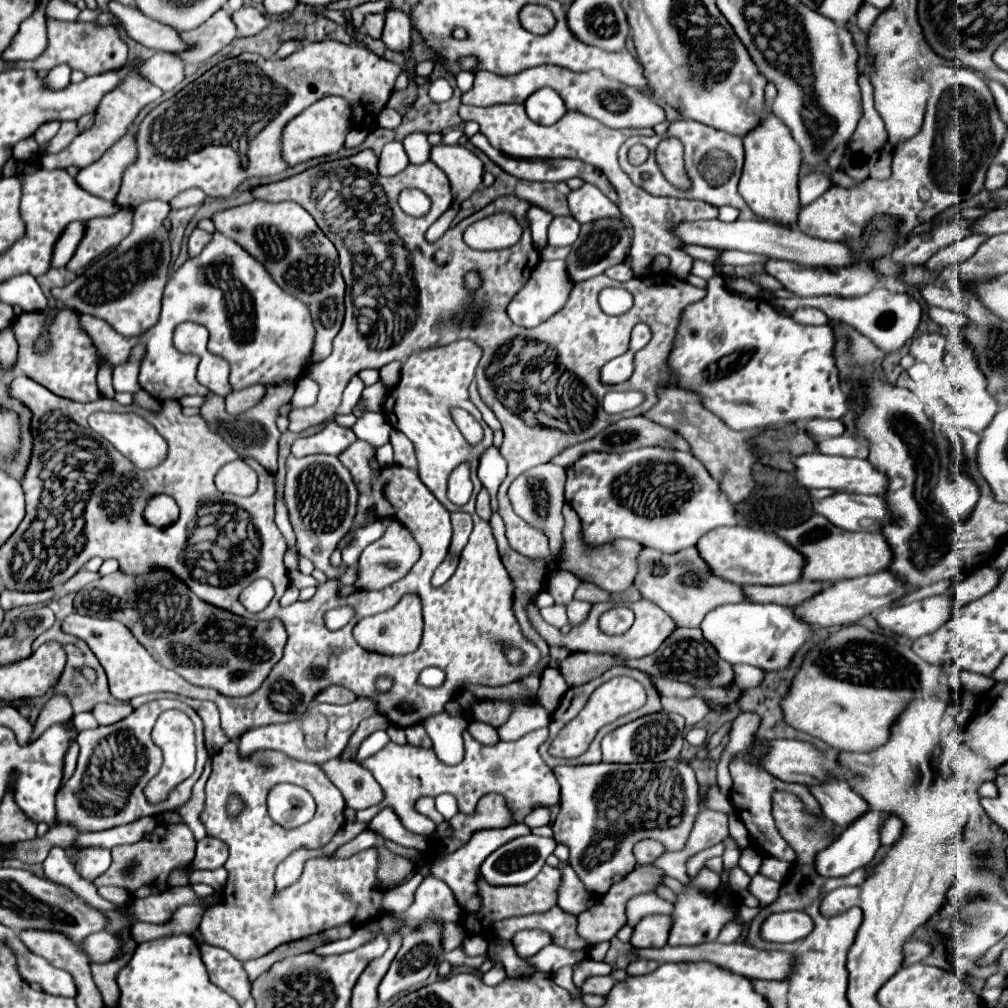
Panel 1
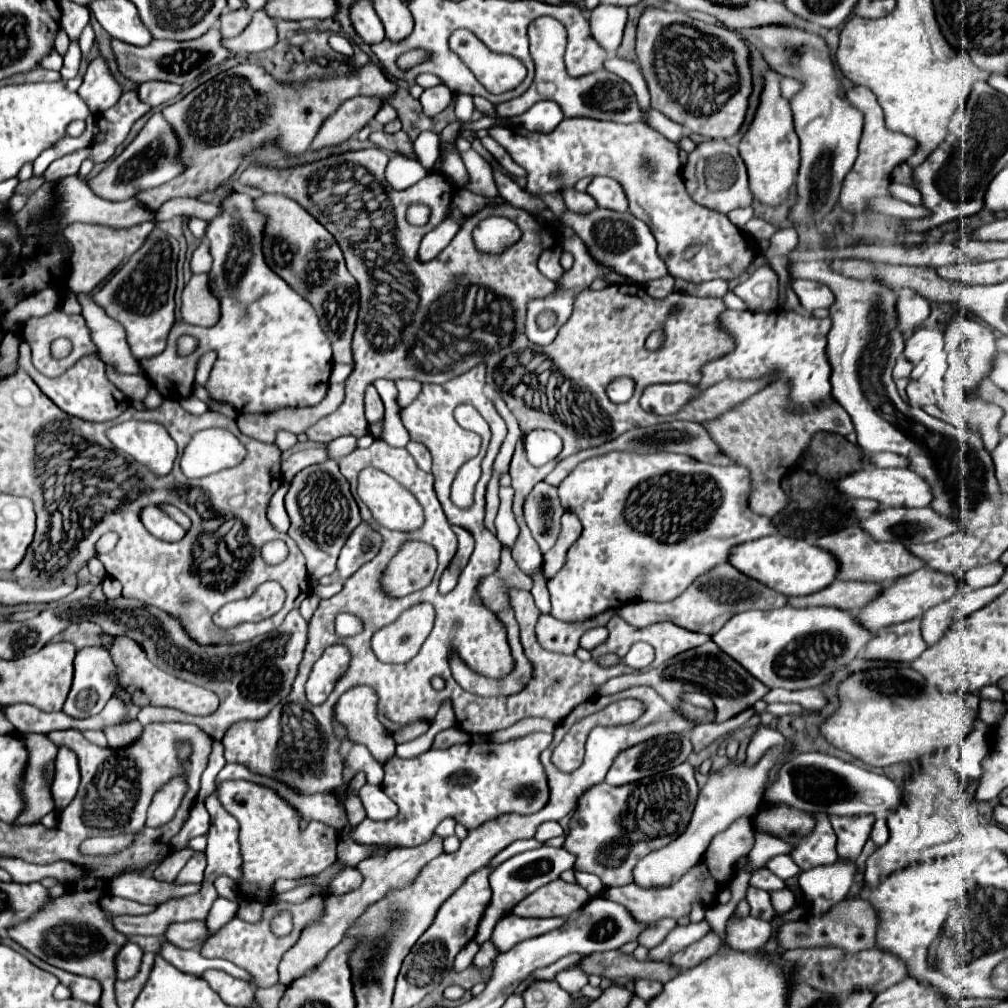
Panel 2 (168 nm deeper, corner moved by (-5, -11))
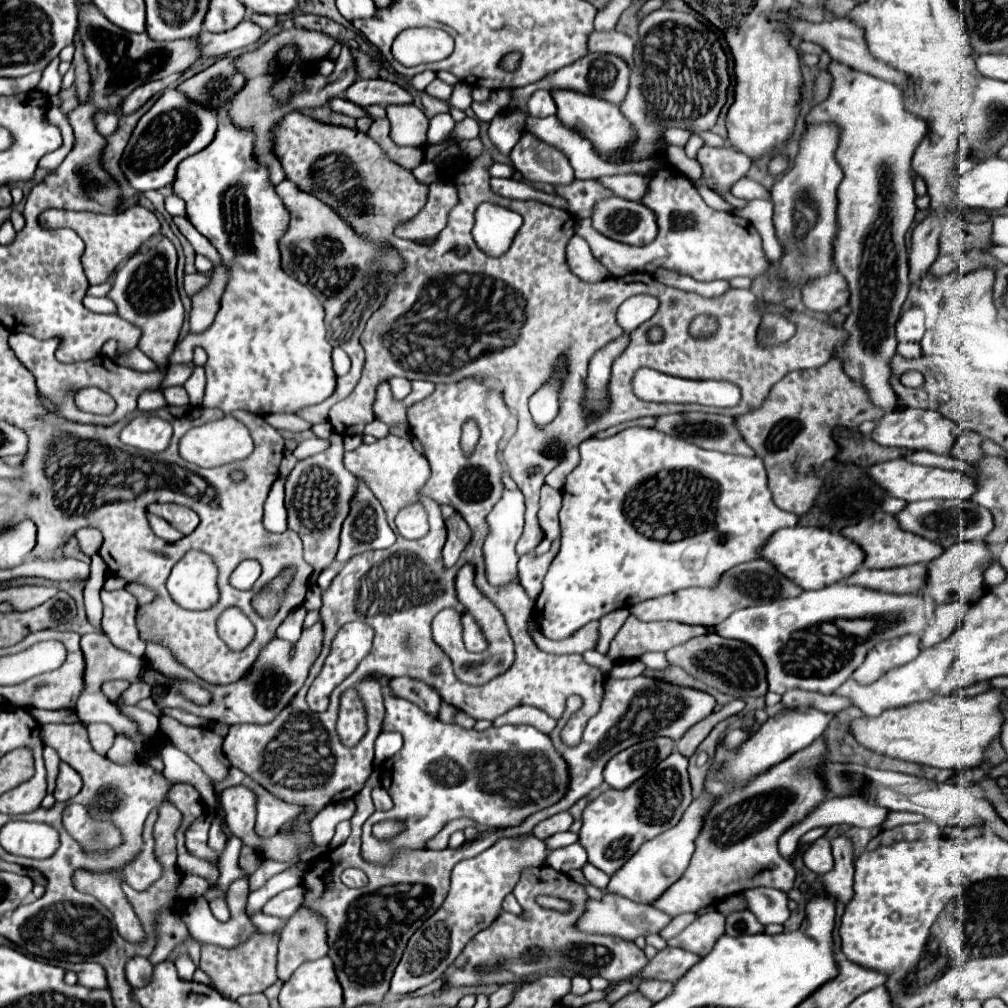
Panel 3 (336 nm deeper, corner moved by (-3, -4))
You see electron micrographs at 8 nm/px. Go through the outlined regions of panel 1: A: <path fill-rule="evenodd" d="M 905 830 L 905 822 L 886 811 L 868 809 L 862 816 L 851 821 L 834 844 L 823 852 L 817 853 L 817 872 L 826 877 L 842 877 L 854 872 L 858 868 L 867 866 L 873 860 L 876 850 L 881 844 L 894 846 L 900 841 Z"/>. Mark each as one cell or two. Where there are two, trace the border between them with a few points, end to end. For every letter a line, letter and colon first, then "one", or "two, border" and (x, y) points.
A: two, border (891, 816), (881, 825), (879, 831), (881, 843)

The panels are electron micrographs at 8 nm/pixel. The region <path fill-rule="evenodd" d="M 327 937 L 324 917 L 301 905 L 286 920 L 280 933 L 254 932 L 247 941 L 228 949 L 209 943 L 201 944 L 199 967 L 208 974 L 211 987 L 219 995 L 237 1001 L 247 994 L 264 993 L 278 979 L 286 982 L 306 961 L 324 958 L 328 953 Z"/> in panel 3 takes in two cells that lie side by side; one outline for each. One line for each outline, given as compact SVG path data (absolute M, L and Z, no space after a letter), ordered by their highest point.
M301 905L280 932L278 979L286 982L306 961L324 958L328 953L327 937L324 917Z
M254 932L247 941L234 946L233 948L223 948L213 944L201 944L201 956L199 967L208 974L213 987L219 995L225 996L228 1000L237 1001L238 998L247 994L264 993L266 988L277 982L277 956L278 945L280 942L280 933Z

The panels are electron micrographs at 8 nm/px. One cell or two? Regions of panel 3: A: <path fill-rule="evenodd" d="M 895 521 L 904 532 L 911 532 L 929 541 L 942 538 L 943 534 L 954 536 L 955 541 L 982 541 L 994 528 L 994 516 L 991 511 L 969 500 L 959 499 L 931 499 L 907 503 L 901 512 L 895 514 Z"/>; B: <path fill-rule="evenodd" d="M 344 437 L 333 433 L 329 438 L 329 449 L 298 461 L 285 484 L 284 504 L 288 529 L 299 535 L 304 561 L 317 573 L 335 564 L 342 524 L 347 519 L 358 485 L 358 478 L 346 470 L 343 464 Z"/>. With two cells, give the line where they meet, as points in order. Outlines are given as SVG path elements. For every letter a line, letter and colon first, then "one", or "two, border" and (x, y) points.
A: one
B: one

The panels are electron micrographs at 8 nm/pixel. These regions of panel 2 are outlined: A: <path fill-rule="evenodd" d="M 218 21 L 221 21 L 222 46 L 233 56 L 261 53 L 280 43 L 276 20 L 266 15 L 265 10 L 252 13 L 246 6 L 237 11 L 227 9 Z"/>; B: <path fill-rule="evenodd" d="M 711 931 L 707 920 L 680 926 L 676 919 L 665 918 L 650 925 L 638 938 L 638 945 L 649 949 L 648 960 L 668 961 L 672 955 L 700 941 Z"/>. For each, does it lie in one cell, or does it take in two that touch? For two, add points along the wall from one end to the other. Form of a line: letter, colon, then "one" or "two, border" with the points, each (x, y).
A: two, border (253, 13), (249, 22), (242, 30), (235, 35), (222, 38)
B: two, border (677, 923), (662, 941), (649, 950)

